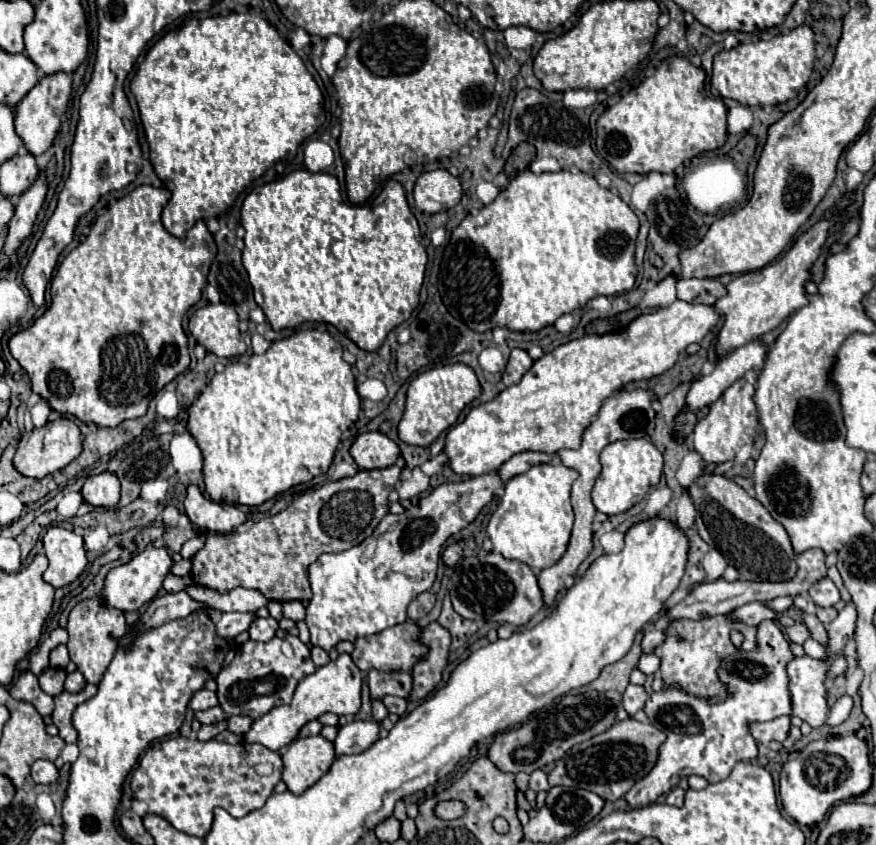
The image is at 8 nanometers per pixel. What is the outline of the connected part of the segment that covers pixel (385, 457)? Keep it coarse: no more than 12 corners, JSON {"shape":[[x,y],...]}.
{"shape":[[364,432],[350,454],[360,470],[392,466],[400,448],[382,432]]}

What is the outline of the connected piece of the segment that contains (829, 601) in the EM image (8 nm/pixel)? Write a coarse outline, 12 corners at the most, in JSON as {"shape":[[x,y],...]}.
{"shape":[[826,576],[808,590],[816,606],[828,608],[840,600],[840,592]]}

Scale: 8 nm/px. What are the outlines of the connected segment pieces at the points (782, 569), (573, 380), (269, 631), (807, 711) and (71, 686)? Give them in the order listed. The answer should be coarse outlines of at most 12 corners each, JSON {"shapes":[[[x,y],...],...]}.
{"shapes":[[[736,482],[690,486],[702,540],[742,580],[790,580],[796,554]],[[676,300],[566,342],[446,434],[458,476],[578,448],[608,396],[716,326]],[[258,618],[250,626],[250,638],[270,642],[276,636],[274,618]],[[794,656],[786,664],[792,716],[820,728],[828,716],[830,662]],[[78,670],[68,674],[66,692],[80,692],[86,686]]]}

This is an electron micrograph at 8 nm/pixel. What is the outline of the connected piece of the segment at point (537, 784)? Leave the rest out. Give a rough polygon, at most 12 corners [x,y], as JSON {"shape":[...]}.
{"shape":[[544,770],[530,774],[530,788],[540,792],[548,790],[548,778]]}

